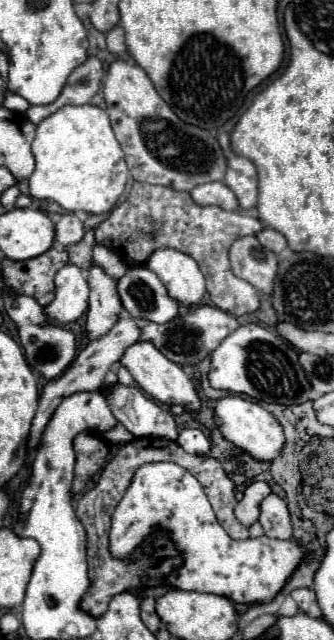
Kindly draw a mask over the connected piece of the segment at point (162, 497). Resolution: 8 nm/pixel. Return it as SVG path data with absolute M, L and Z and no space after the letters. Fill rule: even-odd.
M148 463L136 471L132 485L112 515L110 553L114 557L128 557L128 553L132 553L154 527L170 531L172 541L184 553L184 565L174 571L166 583L184 591L224 595L236 603L250 605L272 601L306 553L306 549L294 539L230 539L216 521L212 505L198 479L176 463Z

